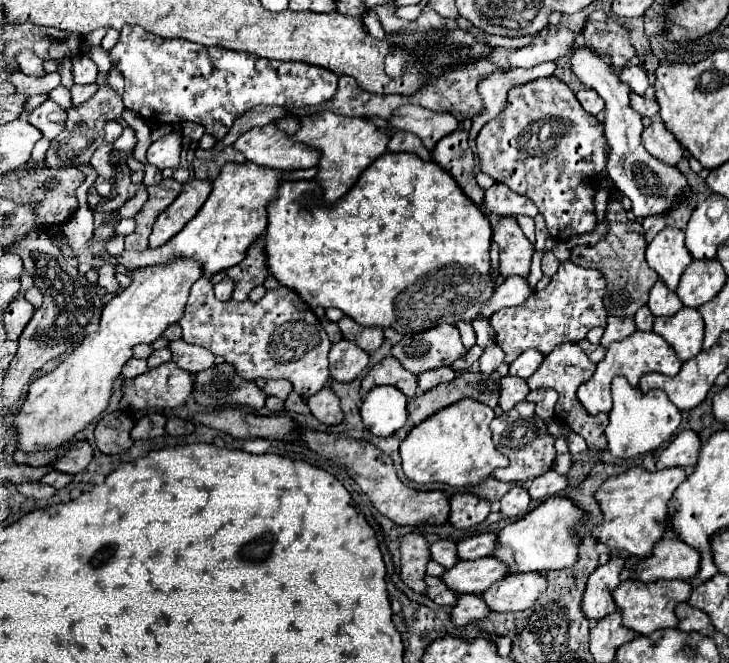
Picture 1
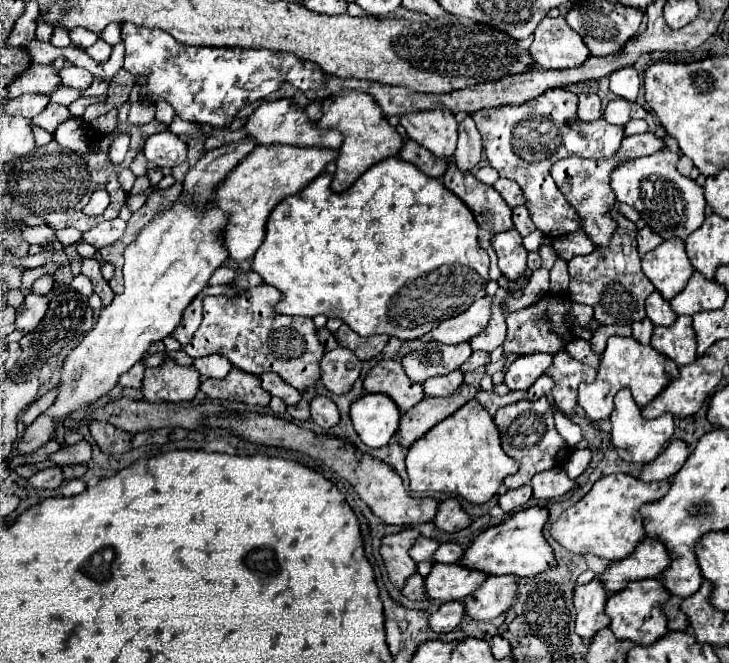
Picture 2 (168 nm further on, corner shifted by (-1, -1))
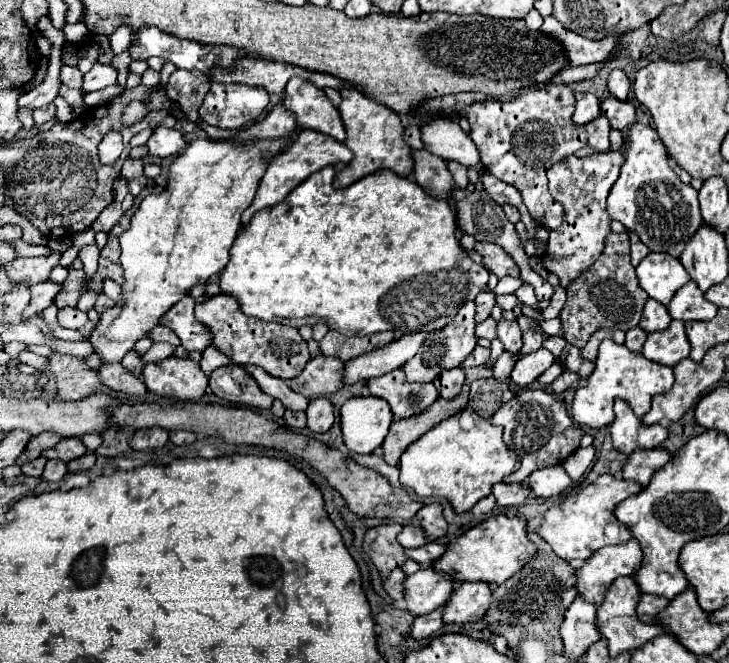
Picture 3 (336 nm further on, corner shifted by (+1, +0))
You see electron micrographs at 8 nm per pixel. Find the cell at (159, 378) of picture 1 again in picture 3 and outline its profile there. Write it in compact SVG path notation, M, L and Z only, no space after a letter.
M168 357L144 367L144 383L148 391L158 397L172 397L180 401L198 401L208 387L208 377L192 359Z

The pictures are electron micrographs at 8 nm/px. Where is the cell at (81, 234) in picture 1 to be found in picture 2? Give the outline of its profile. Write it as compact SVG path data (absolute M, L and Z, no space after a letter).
M70 118L68 122L62 122L58 126L58 130L54 132L54 138L60 146L64 148L80 148L82 154L86 156L88 150L90 150L90 142L88 142L88 136L84 136L86 128L82 124L80 118Z

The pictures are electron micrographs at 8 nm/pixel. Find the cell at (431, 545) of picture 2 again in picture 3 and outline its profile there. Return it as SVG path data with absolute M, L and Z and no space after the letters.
M406 525L400 533L398 533L398 543L402 547L408 547L408 549L414 549L414 547L422 547L426 541L424 541L424 531L416 525Z

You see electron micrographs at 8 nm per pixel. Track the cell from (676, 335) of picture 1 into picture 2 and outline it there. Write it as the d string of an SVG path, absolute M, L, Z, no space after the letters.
M678 316L672 326L654 326L650 344L664 356L672 358L678 366L686 366L698 356L698 344L690 316Z

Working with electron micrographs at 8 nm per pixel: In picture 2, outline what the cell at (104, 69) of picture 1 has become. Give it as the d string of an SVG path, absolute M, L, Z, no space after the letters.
M78 27L69 31L71 42L84 50L92 46L98 39L98 35L86 30L85 28Z

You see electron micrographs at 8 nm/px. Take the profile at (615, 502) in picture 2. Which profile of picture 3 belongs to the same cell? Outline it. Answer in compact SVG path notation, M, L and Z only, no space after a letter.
M600 475L594 483L584 487L580 493L568 497L560 505L550 507L544 513L542 525L536 529L536 533L552 547L552 551L560 559L588 559L592 553L596 553L604 545L620 545L626 543L632 535L628 527L624 527L614 517L614 507L628 499L630 495L640 493L642 487L638 483L614 477L614 475Z

